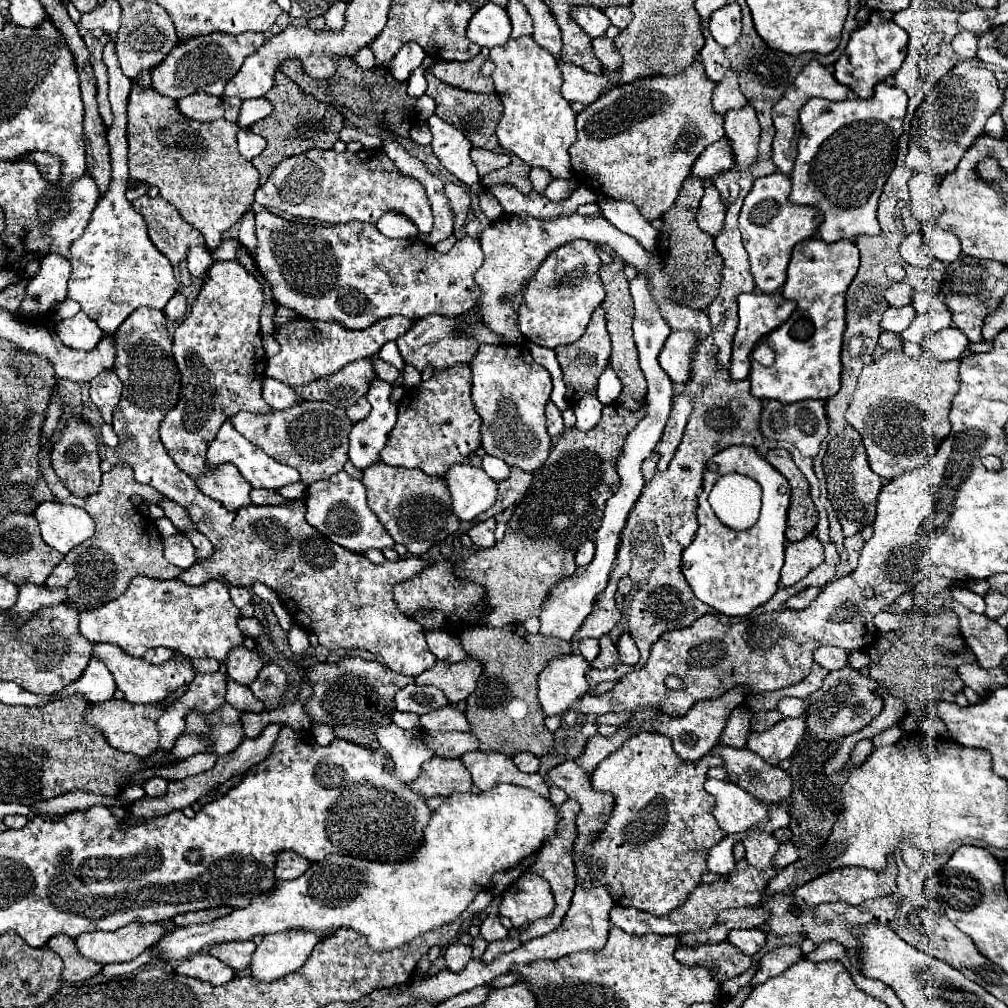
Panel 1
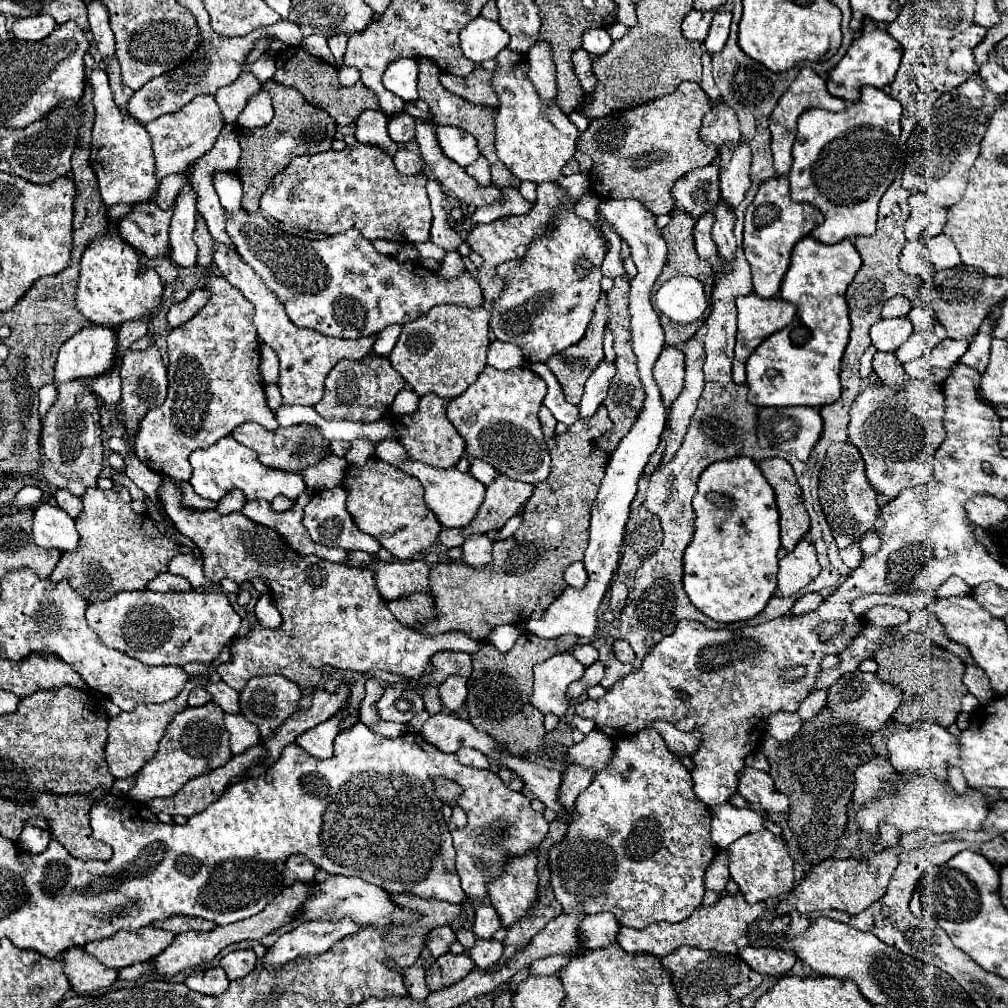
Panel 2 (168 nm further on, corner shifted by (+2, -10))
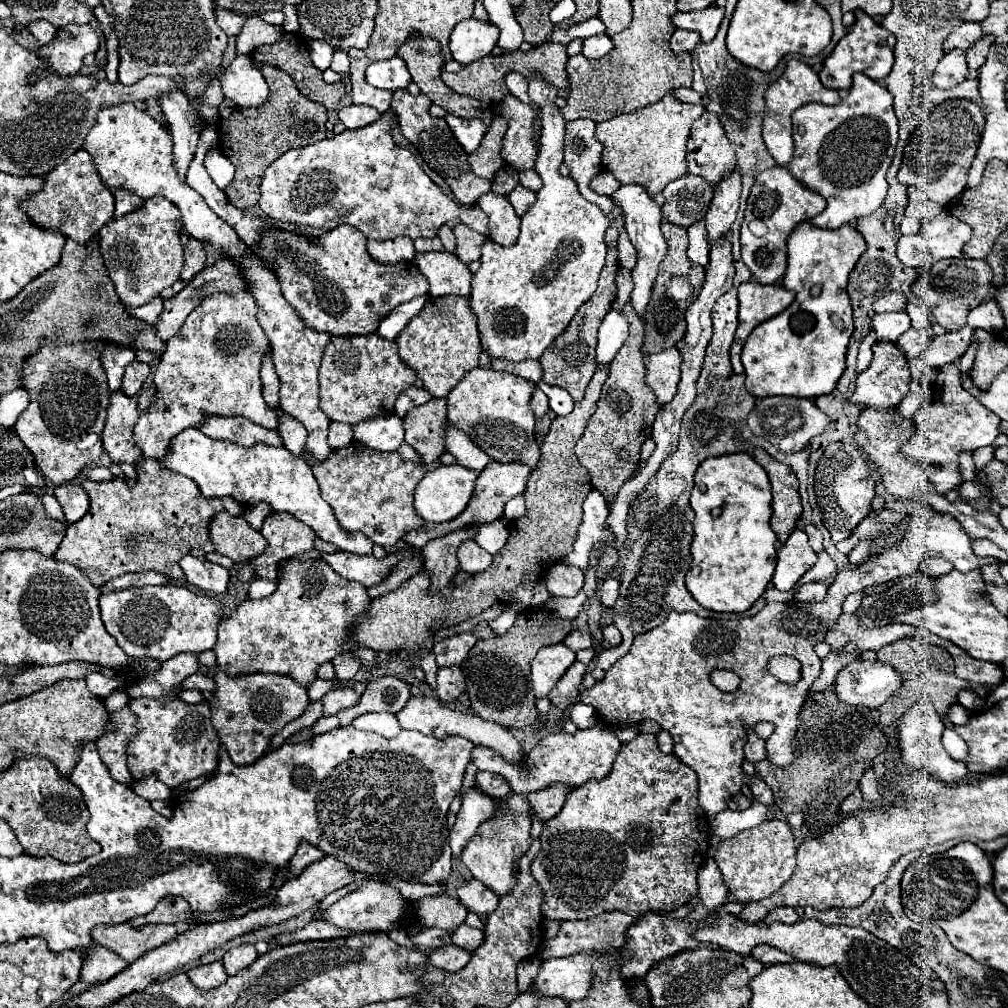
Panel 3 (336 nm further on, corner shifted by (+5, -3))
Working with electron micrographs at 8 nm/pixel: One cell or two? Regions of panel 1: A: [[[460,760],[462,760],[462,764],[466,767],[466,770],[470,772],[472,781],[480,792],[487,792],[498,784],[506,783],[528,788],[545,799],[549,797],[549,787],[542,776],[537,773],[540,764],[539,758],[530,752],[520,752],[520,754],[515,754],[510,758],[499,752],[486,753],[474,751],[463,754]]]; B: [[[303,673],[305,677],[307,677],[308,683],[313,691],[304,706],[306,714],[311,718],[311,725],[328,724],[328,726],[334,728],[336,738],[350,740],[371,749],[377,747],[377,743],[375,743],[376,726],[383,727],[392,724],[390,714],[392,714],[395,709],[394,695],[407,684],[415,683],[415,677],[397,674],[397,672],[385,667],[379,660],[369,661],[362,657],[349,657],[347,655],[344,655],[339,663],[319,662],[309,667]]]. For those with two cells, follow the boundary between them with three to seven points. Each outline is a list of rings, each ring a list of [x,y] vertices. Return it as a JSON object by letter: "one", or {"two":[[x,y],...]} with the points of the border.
{"A":{"two":[[512,758],[513,763],[521,771],[536,773]]},"B":"one"}

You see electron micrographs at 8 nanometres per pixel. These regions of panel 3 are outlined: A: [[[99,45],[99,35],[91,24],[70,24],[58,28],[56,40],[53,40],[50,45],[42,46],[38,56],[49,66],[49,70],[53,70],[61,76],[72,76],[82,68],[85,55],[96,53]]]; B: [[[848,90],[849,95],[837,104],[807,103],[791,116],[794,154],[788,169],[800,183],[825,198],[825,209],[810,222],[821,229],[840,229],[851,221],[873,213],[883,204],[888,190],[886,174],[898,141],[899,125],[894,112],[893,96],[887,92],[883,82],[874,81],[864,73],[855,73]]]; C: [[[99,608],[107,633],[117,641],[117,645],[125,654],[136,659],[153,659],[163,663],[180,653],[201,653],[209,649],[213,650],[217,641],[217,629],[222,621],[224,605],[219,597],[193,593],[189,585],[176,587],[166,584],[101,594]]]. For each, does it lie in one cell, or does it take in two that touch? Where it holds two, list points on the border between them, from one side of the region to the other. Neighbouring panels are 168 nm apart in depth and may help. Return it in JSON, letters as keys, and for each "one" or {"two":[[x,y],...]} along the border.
{"A":"one","B":"one","C":"one"}

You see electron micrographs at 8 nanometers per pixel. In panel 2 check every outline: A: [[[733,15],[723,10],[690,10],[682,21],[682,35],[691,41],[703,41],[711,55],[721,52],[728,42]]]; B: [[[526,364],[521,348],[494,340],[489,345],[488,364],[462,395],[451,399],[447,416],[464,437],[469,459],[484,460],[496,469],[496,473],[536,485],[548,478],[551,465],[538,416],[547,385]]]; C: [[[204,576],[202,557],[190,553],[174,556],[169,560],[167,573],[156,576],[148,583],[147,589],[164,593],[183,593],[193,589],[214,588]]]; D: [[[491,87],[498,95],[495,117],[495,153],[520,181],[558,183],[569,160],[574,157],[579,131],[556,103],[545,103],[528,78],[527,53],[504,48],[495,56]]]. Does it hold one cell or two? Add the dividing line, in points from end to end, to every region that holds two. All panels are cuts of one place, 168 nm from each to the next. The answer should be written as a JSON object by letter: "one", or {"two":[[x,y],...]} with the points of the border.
{"A":{"two":[[715,11],[709,26],[703,41]]},"B":{"two":[[488,364],[498,369],[525,367]]},"C":{"two":[[167,573],[181,575],[193,588]]},"D":"one"}

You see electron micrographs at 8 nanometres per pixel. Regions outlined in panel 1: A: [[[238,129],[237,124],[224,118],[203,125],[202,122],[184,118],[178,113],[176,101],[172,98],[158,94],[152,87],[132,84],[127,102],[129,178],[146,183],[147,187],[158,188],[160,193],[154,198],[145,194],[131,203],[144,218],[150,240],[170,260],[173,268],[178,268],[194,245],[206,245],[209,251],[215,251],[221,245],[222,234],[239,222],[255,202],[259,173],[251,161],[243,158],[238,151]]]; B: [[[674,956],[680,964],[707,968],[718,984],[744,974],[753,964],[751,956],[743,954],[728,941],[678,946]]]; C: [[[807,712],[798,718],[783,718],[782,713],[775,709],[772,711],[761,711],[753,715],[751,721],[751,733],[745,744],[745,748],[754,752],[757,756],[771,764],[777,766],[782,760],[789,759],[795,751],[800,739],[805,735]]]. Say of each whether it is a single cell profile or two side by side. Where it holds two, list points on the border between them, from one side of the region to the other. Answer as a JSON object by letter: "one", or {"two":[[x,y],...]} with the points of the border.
{"A":{"two":[[159,194],[173,205],[177,212],[199,232],[205,244]]},"B":"one","C":{"two":[[783,718],[764,731],[751,731]]}}

